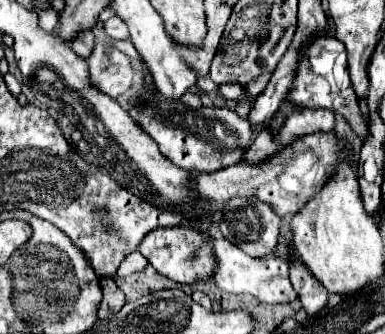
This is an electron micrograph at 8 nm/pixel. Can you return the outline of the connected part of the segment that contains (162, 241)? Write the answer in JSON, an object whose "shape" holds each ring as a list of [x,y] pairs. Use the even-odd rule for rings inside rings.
{"shape":[[[193,224],[155,228],[153,232],[149,232],[149,236],[145,236],[145,240],[141,240],[137,250],[161,276],[171,278],[179,284],[193,286],[199,282],[209,282],[209,272],[213,272],[213,256],[209,256],[209,242],[205,238],[207,236]]]}

